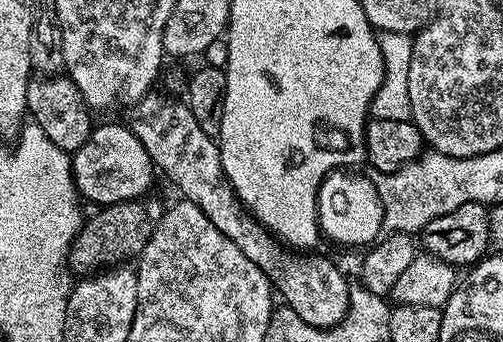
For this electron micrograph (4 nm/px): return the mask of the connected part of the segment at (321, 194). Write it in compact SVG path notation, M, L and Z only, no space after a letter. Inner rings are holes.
M339 169L325 176L317 190L318 229L337 244L365 248L382 235L382 204L372 179L355 174Z

